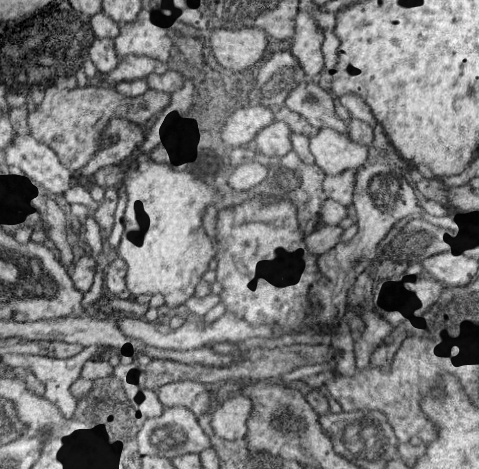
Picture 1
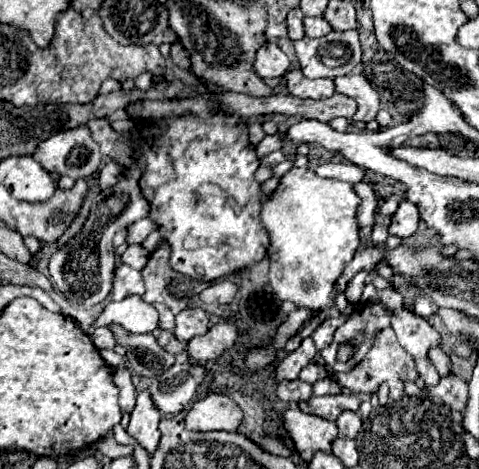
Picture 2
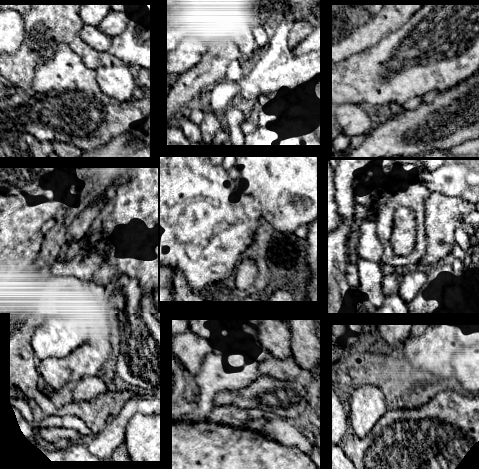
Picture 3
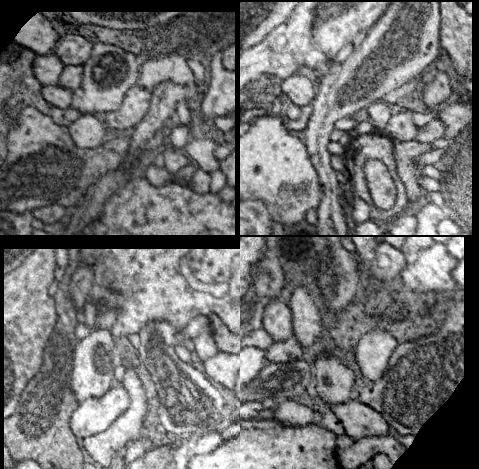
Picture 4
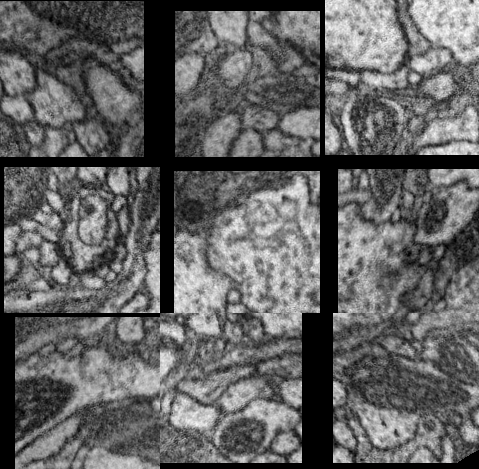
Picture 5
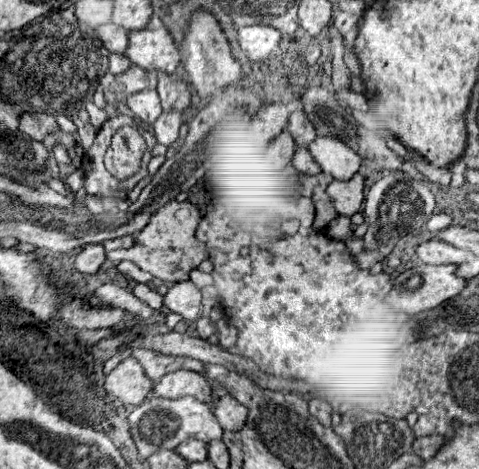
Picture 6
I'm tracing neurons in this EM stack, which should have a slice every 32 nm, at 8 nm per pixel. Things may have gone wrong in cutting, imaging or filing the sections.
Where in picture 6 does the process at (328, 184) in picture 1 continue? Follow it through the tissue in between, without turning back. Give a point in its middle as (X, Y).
(346, 195)

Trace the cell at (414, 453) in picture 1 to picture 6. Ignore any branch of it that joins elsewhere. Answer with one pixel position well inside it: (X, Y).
(427, 447)

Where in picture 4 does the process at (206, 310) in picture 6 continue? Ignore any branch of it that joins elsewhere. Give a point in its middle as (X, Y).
(199, 182)

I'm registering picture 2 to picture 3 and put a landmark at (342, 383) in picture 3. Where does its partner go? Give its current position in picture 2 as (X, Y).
(209, 383)

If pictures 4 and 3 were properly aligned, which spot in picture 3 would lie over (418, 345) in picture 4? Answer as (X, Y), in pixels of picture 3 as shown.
(401, 420)

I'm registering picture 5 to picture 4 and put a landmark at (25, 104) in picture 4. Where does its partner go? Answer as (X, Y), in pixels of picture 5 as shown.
(377, 448)

